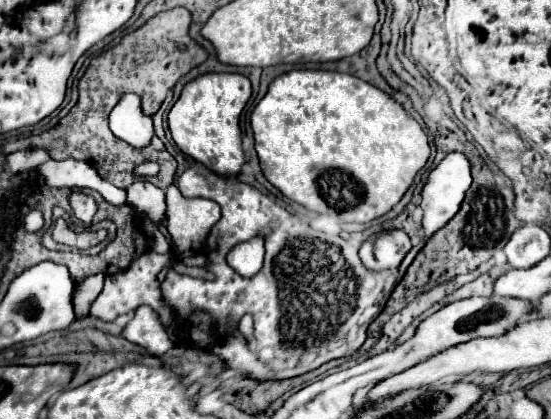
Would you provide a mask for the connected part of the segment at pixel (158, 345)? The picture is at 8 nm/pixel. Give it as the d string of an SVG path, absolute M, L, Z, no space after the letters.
M139 306L135 310L135 316L125 328L125 338L143 346L153 356L163 356L173 346L159 314L151 306Z

